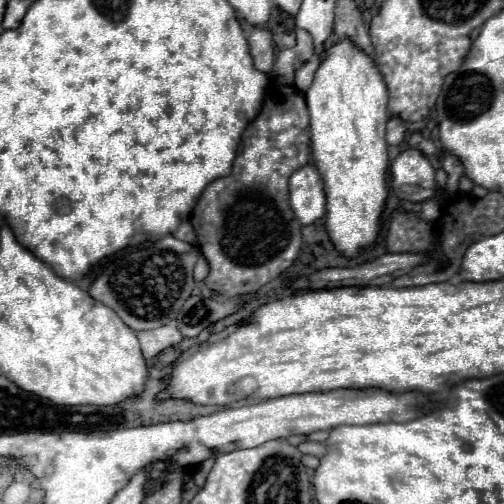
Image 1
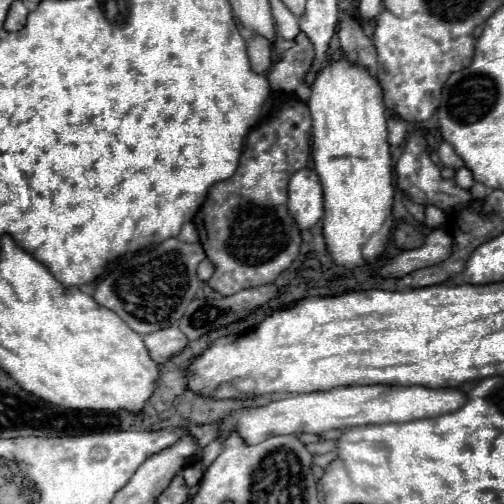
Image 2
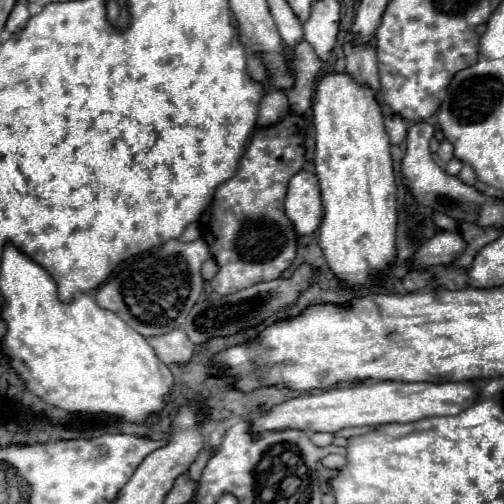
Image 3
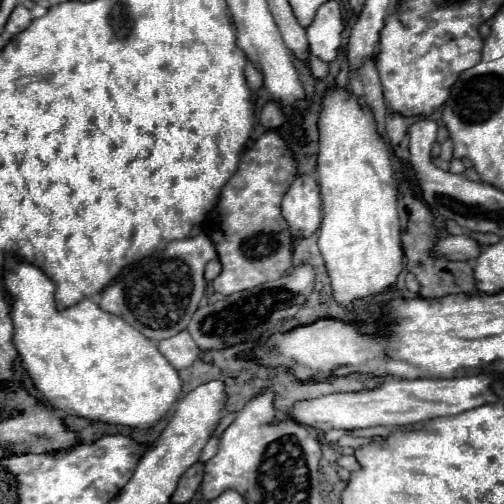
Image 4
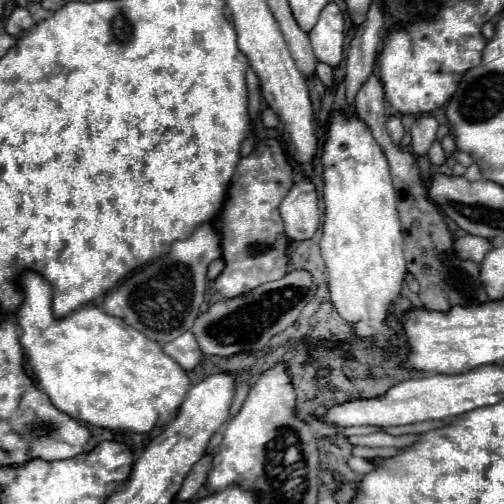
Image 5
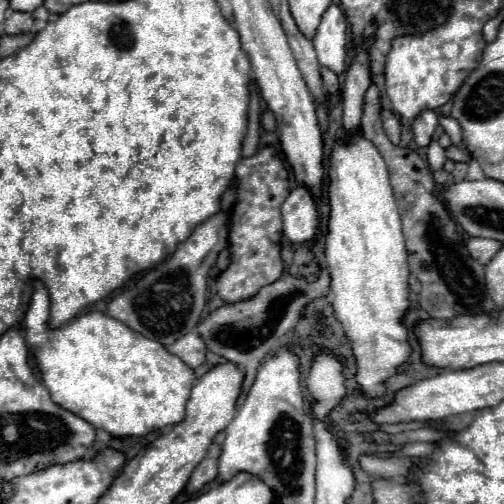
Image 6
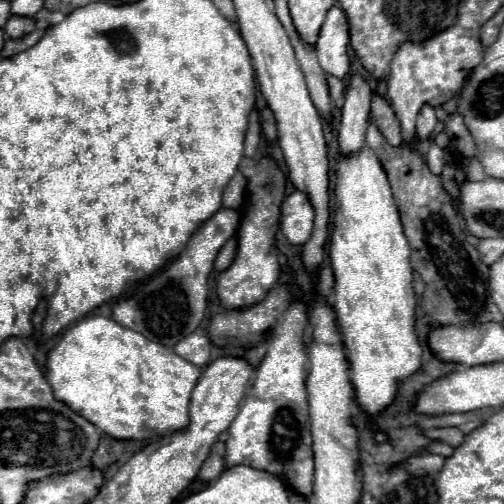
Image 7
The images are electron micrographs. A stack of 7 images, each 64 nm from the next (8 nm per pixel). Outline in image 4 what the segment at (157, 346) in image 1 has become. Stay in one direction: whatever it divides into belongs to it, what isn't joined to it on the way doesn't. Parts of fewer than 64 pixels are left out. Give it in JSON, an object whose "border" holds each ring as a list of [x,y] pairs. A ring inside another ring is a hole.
{"border":[[[188,330],[178,332],[168,340],[160,340],[158,350],[174,368],[188,368],[200,354],[200,348],[196,348],[196,342]]]}

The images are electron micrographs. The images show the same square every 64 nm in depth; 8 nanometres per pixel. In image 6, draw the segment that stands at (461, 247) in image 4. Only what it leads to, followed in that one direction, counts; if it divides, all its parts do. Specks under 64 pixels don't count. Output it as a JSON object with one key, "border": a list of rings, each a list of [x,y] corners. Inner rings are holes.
{"border":[[[468,238],[466,240],[466,248],[468,254],[480,262],[480,264],[488,264],[488,260],[502,248],[502,244],[498,240],[484,240],[484,238]]]}

